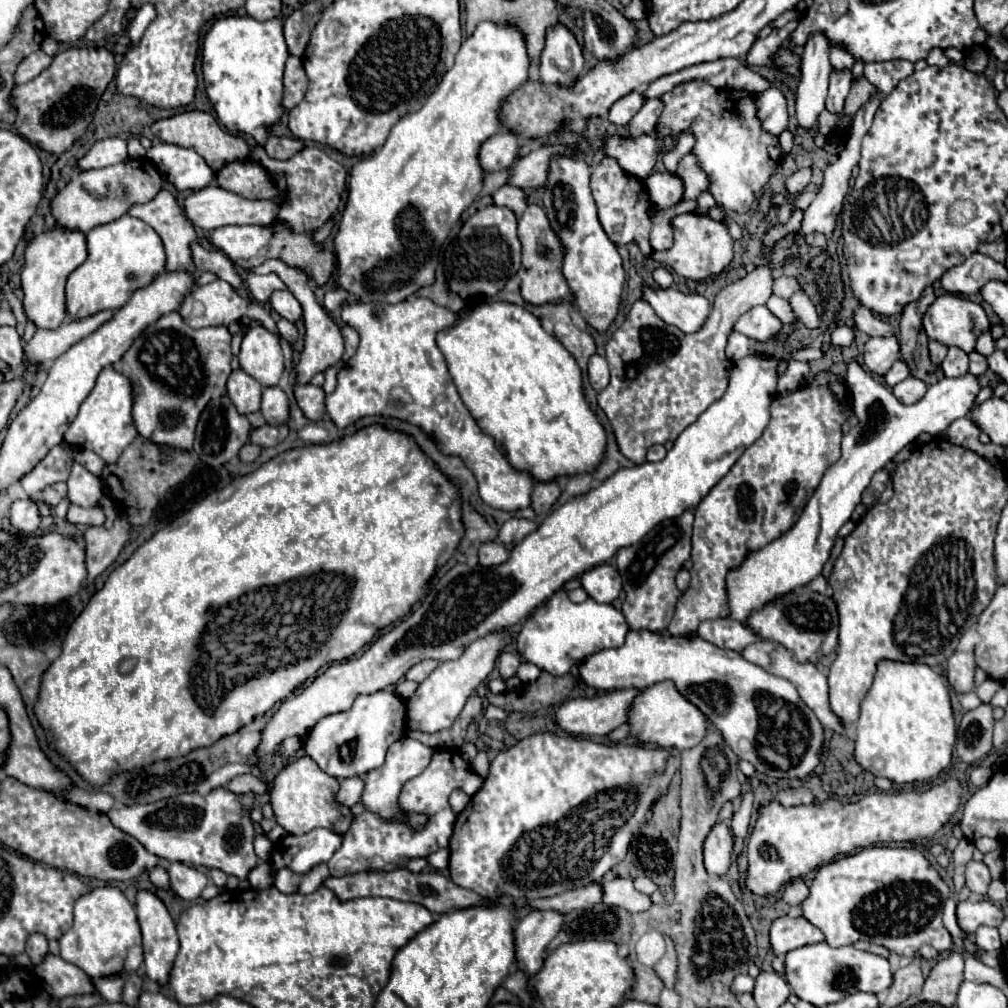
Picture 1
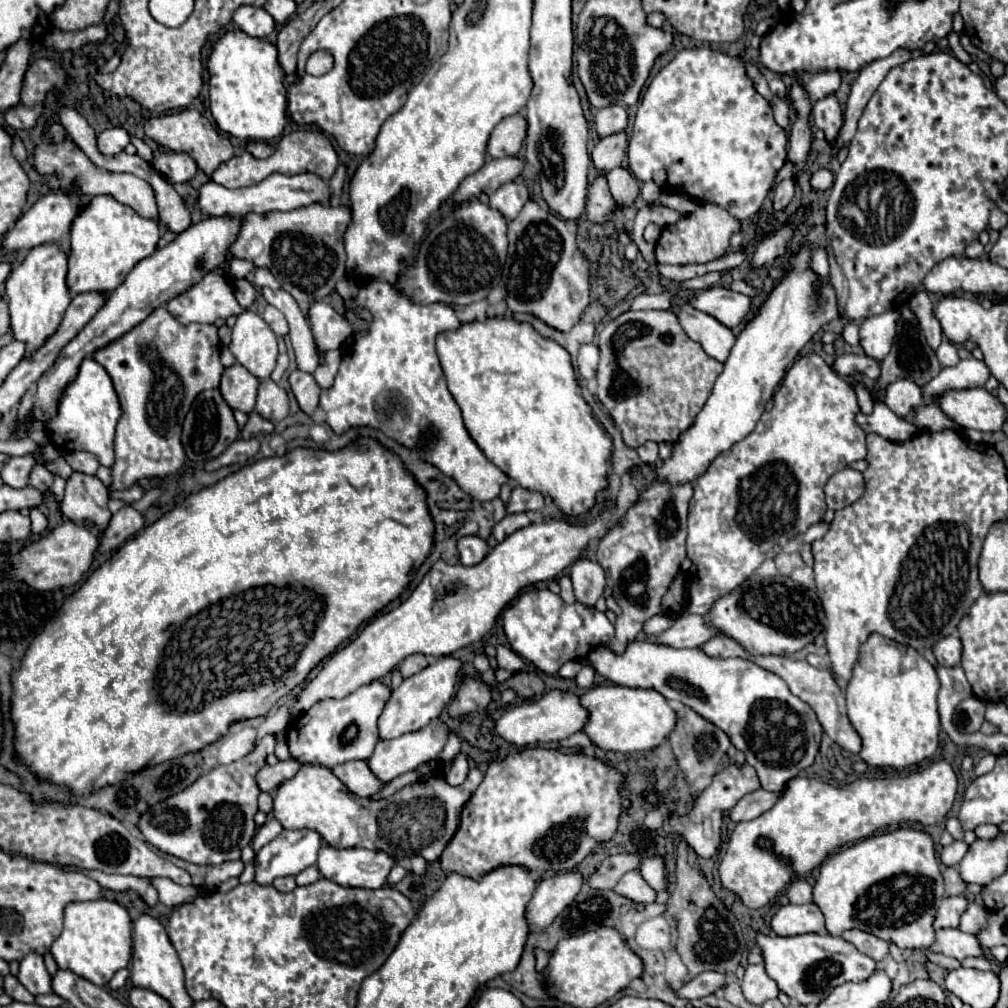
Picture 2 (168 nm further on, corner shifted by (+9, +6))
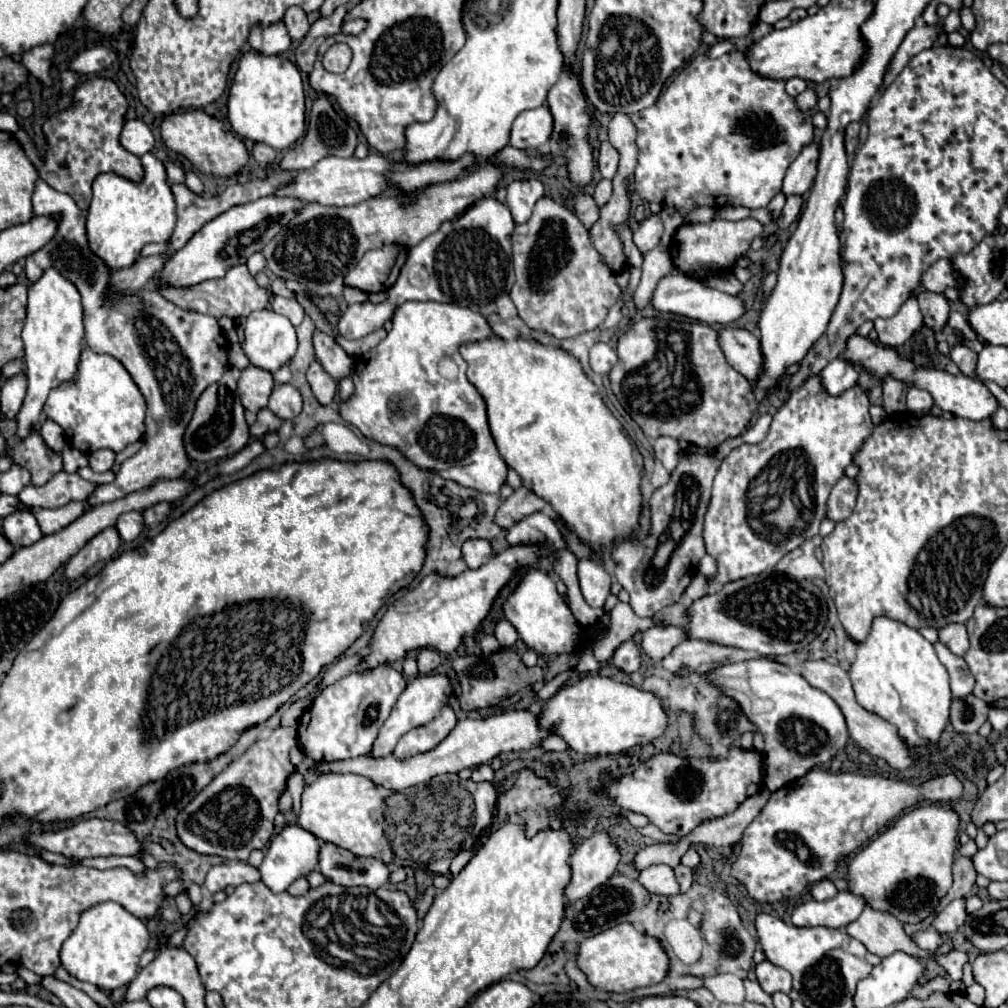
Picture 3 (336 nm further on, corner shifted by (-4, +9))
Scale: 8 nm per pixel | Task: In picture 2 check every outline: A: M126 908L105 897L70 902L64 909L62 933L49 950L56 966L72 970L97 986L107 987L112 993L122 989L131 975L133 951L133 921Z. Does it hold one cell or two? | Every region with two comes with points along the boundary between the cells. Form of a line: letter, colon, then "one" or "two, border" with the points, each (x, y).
A: two, border (129, 968), (119, 969), (106, 982), (107, 986)

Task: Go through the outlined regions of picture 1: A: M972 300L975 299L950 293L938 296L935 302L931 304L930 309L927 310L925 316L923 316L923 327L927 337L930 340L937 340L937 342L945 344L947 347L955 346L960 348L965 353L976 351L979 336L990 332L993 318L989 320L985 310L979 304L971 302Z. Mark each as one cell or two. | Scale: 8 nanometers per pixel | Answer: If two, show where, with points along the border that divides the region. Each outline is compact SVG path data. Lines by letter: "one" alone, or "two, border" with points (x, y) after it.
A: one

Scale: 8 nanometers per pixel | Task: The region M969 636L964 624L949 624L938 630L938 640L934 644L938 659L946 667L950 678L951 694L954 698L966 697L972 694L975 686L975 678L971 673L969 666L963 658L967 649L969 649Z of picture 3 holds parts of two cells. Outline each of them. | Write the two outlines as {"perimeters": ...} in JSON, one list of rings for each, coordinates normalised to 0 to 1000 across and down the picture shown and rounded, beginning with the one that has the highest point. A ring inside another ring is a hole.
{"perimeters":[[[[941,619],[931,625],[931,635],[941,643],[943,648],[955,653],[961,644],[961,631],[956,619]]],[[[930,635],[927,639],[931,654],[938,662],[942,673],[943,688],[946,692],[958,691],[964,688],[967,681],[967,673],[963,668],[958,656],[943,648],[942,644],[938,642],[934,636]]]]}

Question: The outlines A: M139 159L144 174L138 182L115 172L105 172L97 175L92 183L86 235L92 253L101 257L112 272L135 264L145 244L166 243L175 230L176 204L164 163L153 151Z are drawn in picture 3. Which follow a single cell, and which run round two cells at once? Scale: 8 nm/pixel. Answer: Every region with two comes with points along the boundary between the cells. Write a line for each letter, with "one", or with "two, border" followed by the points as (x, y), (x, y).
A: one

